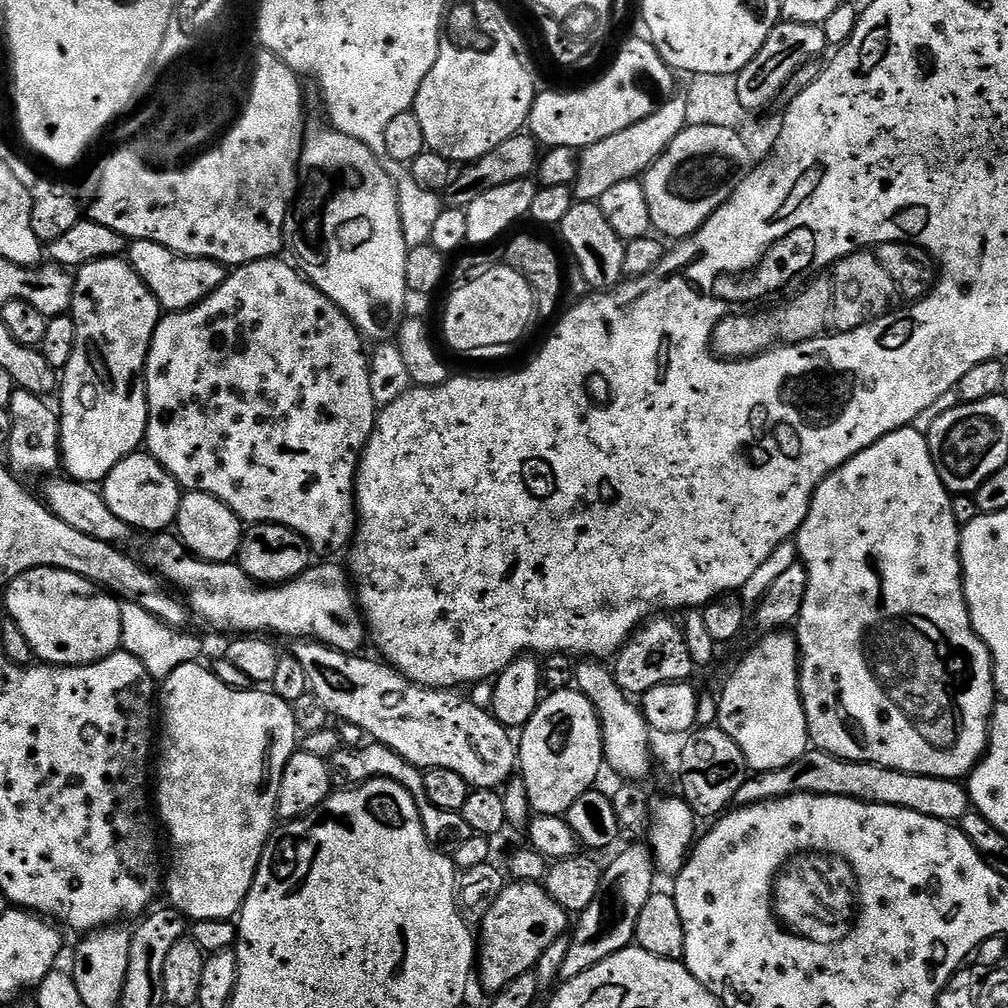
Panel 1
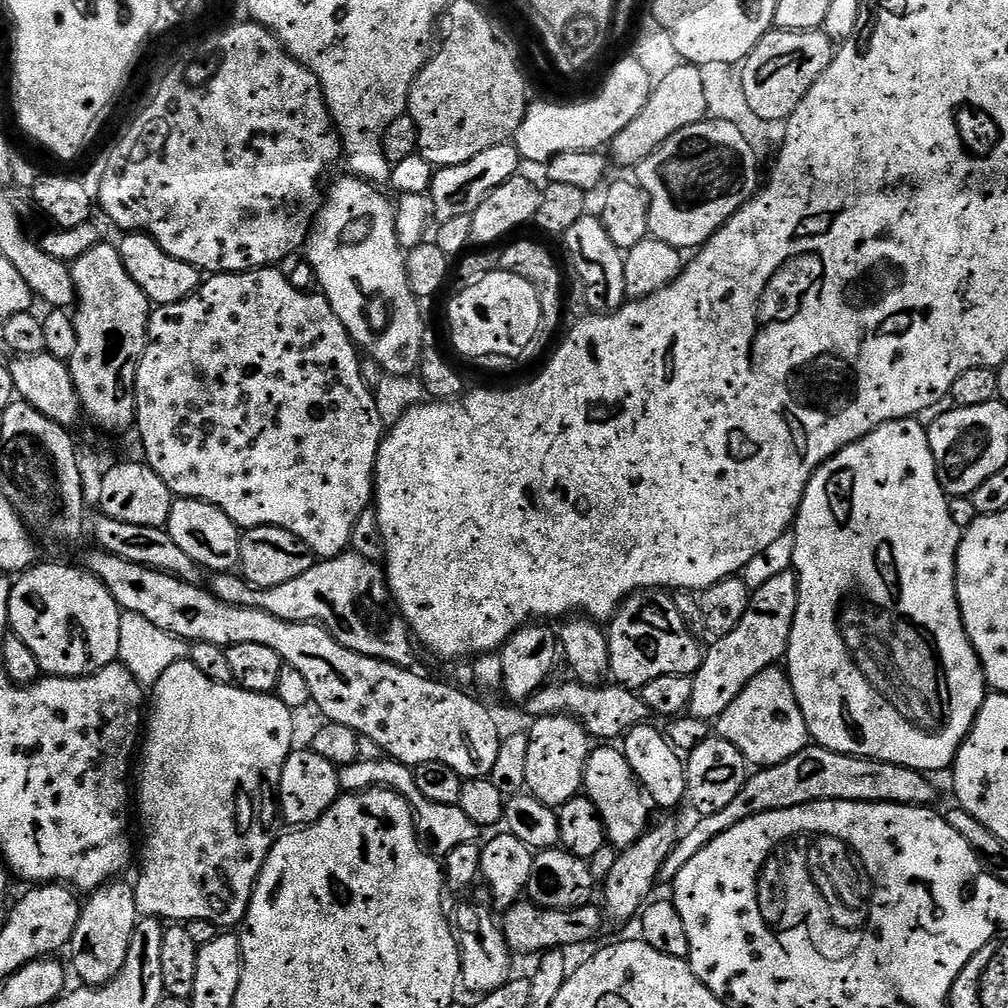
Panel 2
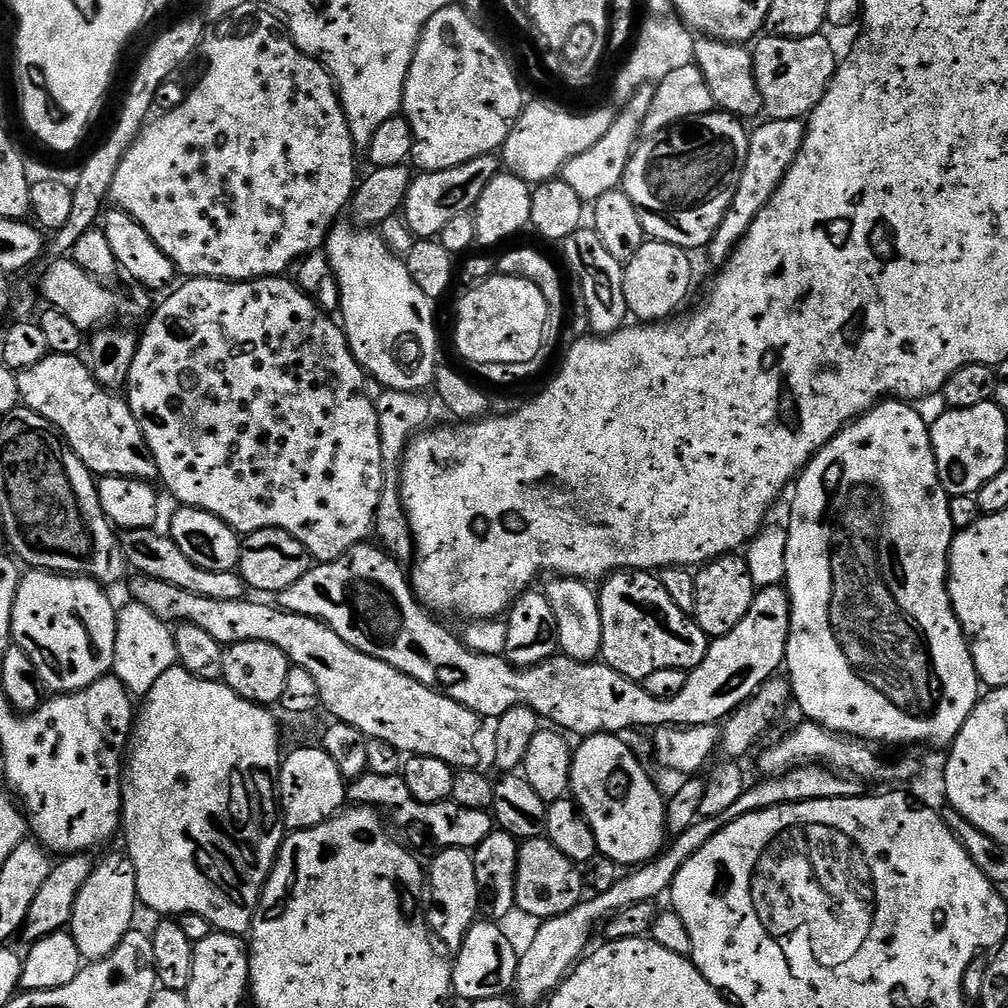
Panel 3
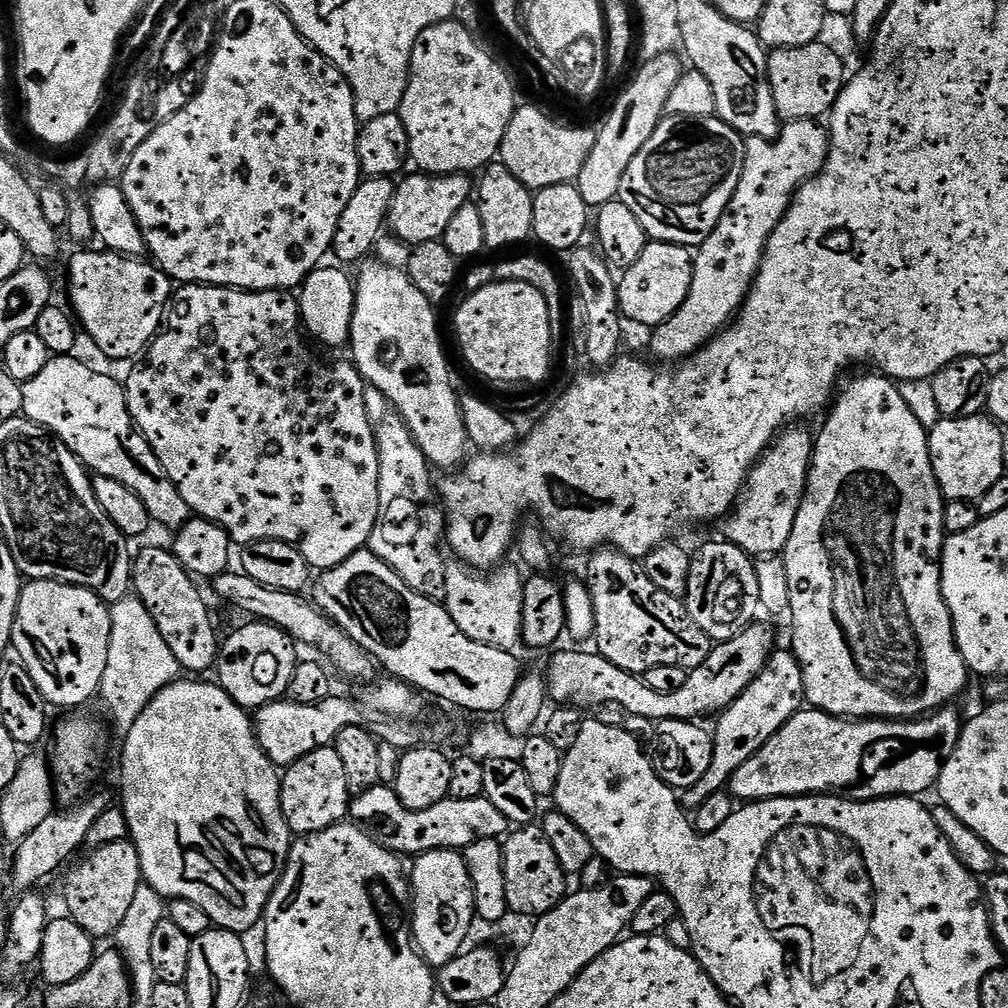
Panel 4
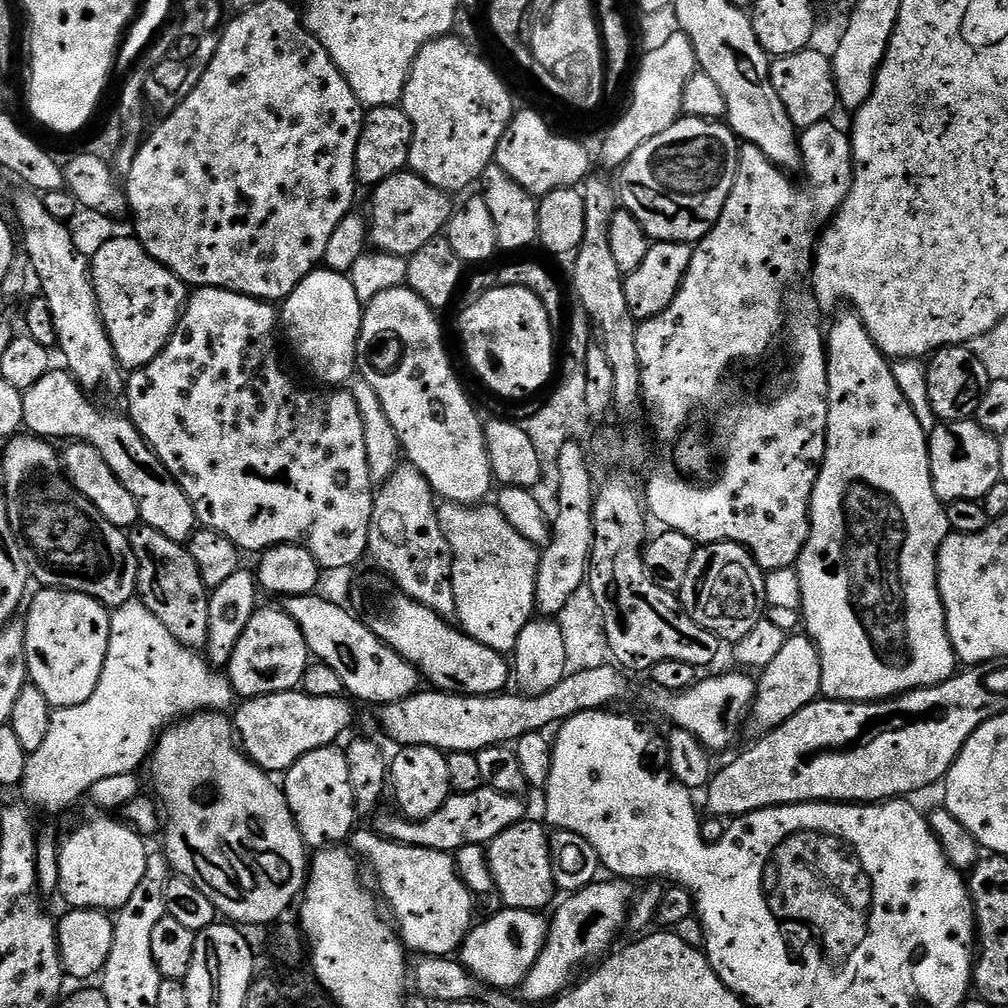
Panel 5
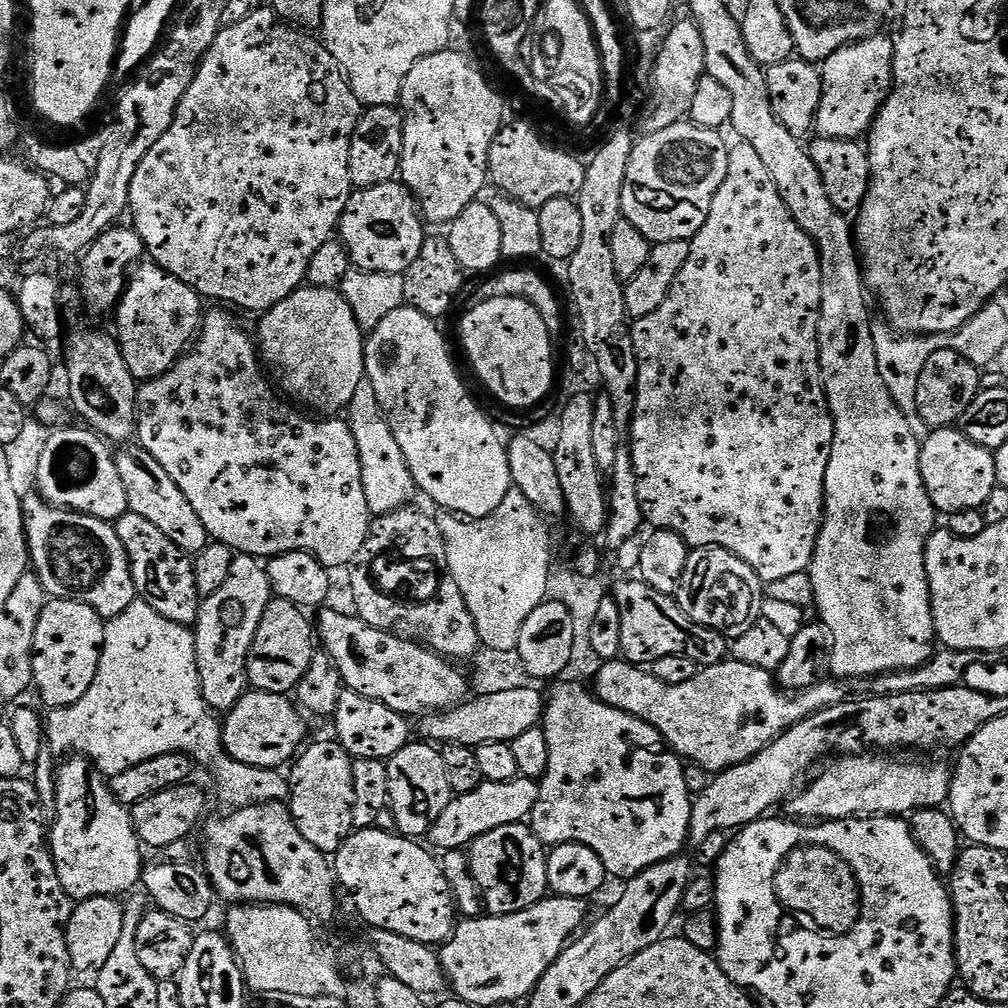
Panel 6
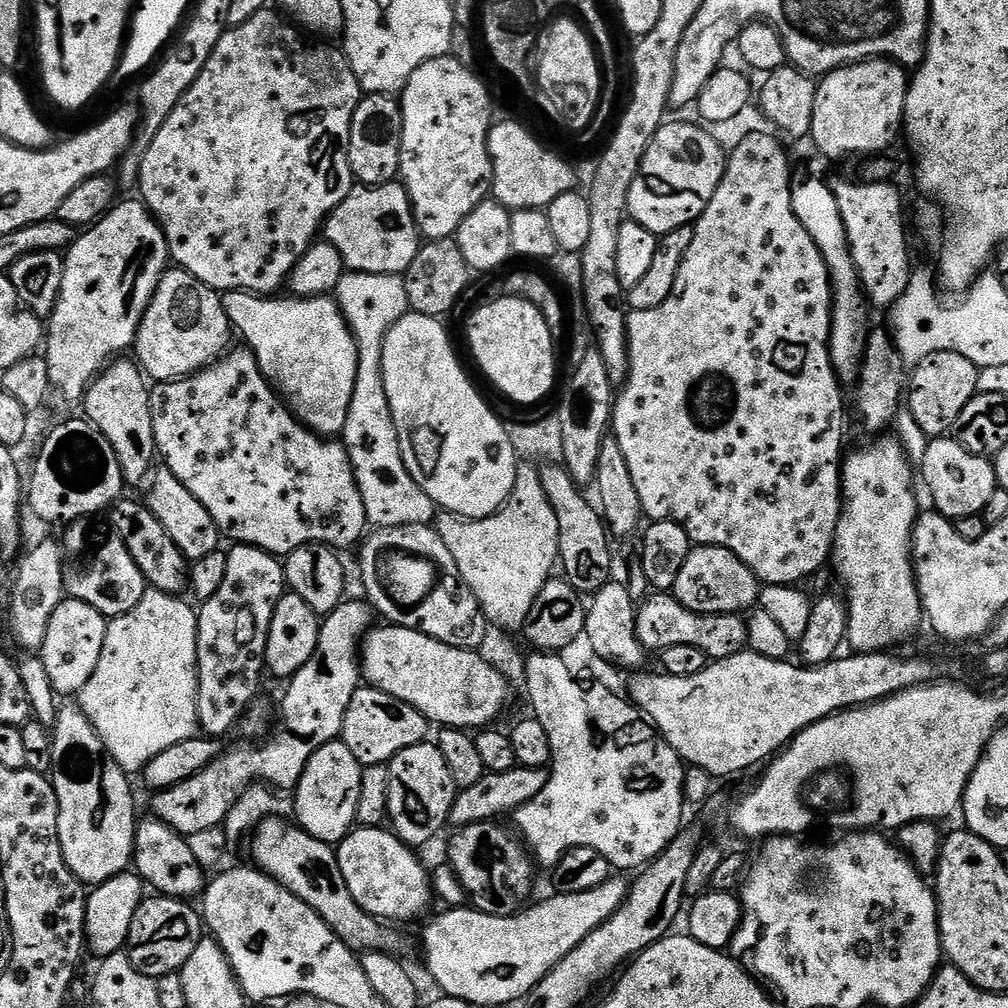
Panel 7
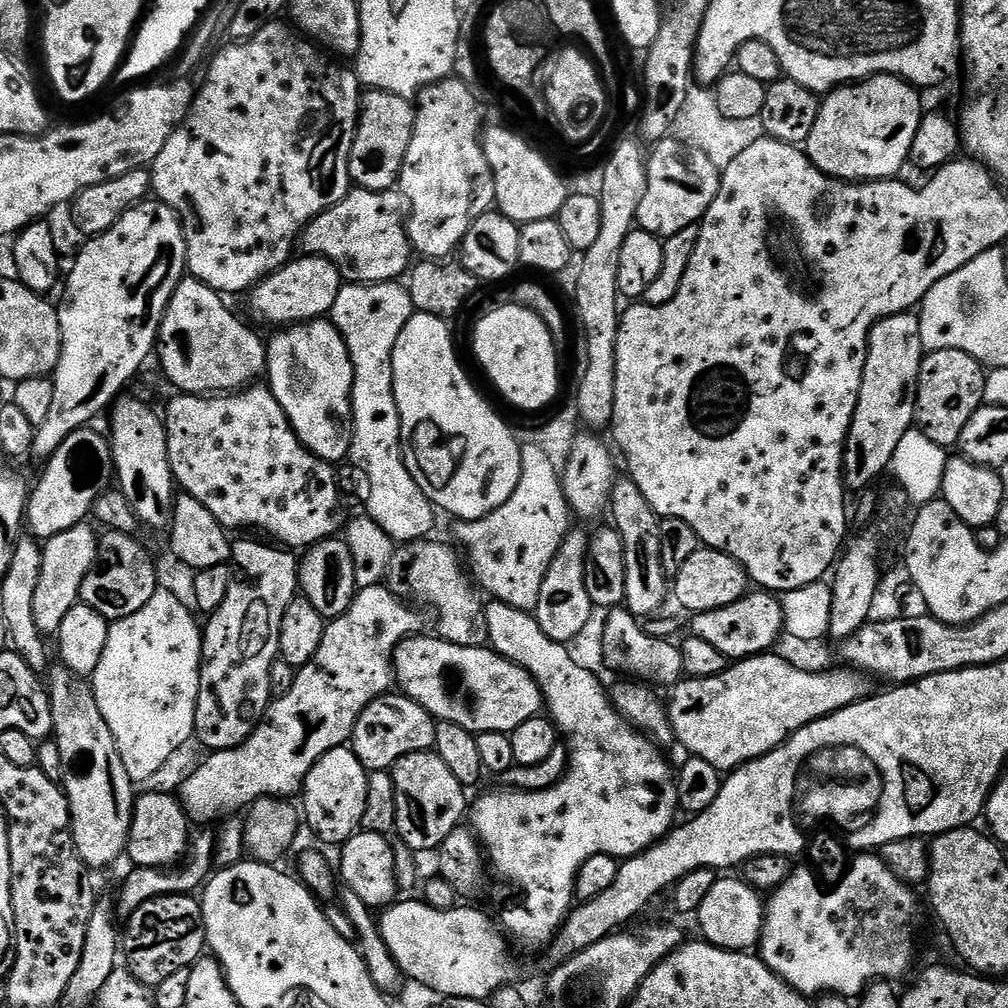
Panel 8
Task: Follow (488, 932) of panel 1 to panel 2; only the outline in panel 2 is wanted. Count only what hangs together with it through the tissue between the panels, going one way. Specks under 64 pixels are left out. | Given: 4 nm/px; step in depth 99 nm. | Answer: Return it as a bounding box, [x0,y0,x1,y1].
[502,902,602,954]

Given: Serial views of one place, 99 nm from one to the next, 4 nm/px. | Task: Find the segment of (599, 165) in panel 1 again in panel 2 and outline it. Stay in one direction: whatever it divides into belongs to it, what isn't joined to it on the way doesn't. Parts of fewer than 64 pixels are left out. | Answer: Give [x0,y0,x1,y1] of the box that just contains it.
[611,62,707,170]

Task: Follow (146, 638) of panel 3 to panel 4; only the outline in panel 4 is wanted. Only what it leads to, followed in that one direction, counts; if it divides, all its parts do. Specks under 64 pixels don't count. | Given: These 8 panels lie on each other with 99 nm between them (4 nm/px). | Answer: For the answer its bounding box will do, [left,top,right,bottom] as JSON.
[99,594,181,730]

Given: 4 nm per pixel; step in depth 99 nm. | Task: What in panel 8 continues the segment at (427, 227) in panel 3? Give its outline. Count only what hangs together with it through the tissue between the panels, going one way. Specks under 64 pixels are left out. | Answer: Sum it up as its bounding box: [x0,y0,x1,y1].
[302,188,410,284]

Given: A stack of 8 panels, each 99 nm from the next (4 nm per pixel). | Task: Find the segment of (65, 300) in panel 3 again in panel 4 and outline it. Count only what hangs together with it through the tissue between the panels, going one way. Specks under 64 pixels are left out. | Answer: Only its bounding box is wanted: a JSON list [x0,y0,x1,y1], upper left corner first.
[68,250,174,360]

